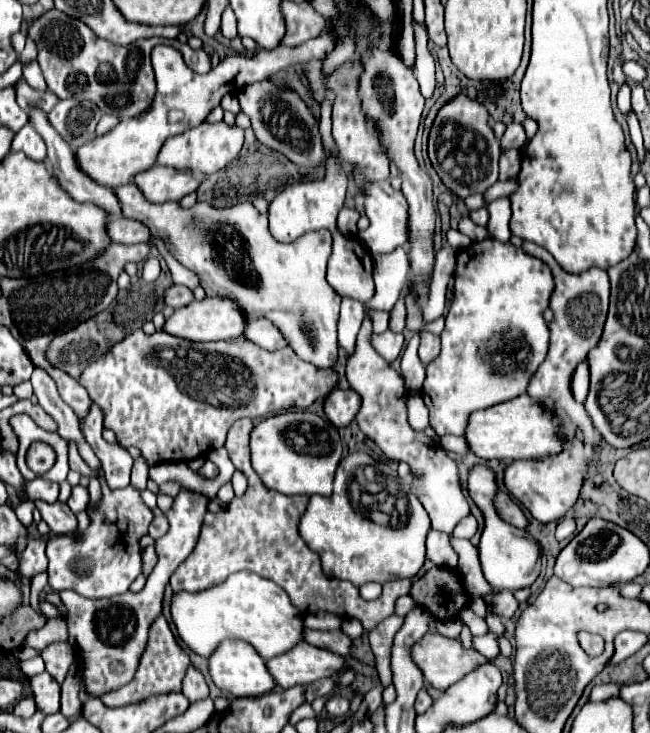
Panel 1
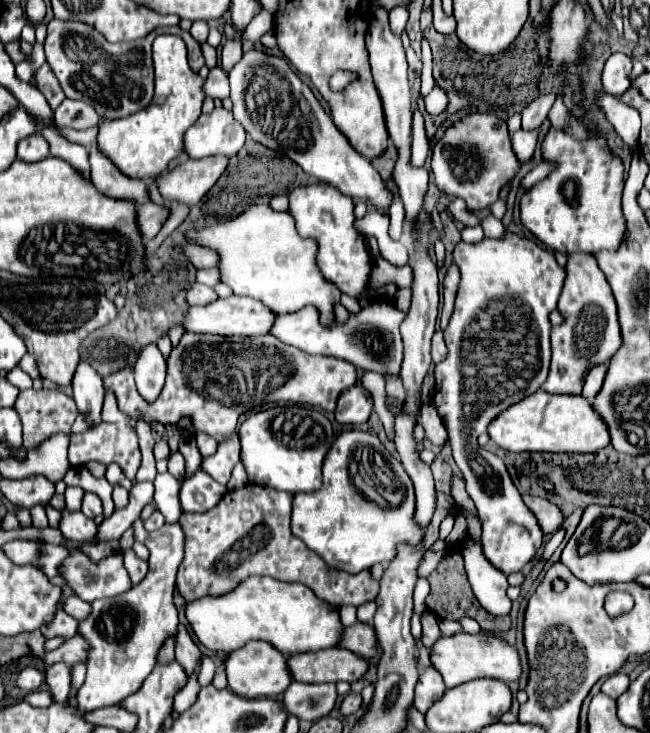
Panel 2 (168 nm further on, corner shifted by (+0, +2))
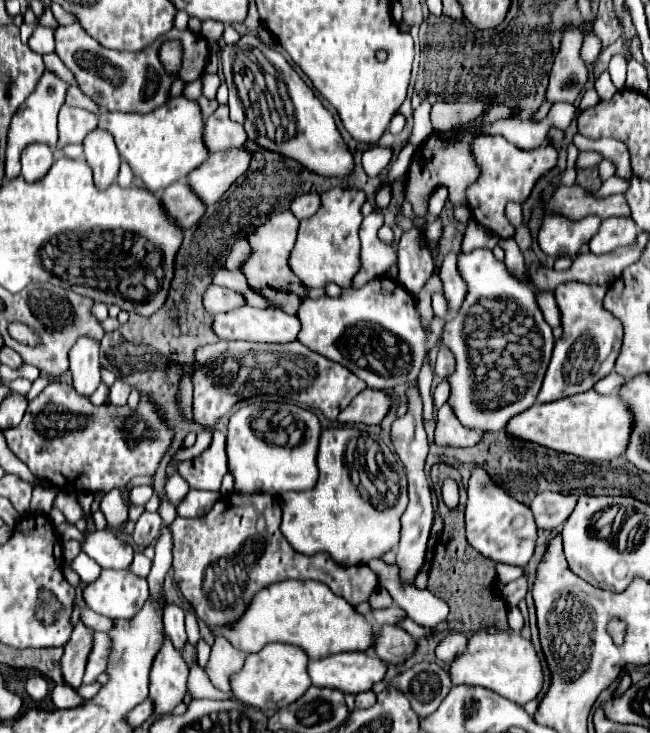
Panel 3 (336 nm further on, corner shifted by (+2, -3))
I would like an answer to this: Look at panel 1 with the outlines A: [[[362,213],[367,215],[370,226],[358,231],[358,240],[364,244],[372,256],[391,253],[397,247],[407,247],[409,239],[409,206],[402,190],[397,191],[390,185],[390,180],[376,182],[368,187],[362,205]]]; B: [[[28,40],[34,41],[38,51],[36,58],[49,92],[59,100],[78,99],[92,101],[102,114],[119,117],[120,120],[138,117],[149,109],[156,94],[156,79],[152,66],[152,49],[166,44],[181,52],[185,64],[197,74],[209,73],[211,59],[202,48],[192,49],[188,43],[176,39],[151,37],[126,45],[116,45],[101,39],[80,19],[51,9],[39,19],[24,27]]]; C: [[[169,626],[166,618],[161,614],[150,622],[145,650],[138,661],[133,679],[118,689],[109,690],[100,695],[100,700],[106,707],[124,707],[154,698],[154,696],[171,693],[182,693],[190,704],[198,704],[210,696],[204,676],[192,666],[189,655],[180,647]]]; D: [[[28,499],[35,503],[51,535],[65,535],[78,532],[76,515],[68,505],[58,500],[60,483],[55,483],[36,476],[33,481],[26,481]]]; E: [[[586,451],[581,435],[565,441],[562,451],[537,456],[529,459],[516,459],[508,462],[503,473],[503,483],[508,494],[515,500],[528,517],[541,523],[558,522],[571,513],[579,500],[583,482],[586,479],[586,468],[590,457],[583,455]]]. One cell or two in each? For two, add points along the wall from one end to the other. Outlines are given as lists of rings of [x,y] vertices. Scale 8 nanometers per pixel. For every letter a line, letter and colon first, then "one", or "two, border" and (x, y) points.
A: one
B: one
C: two, border (191, 666), (184, 674), (181, 686), (182, 692)
D: two, border (32, 500), (42, 499), (47, 502), (58, 500)
E: one

